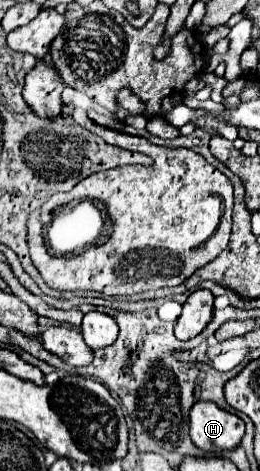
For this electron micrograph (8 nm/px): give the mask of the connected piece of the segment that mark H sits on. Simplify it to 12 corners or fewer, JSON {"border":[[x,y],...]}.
{"border":[[214,401],[190,409],[190,437],[206,453],[234,449],[244,421]]}

